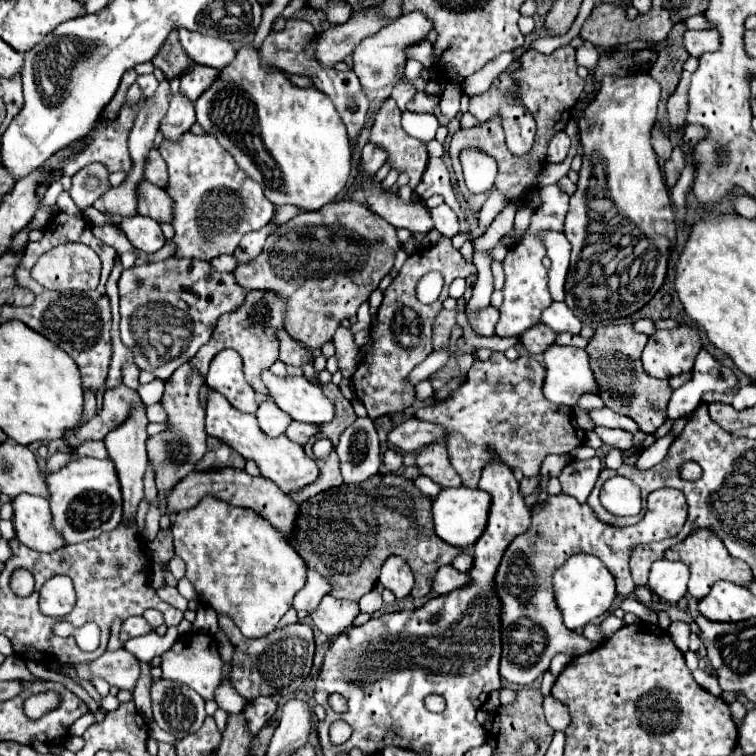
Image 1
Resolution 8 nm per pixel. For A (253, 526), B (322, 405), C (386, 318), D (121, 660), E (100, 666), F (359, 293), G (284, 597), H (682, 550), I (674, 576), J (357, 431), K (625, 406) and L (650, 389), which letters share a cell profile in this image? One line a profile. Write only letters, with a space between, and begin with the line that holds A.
A G
B
C
D E
F
H
I
J
K L

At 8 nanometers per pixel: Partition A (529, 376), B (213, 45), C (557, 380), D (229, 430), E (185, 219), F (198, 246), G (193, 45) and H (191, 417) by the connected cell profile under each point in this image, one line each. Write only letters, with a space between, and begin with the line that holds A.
A
B G
C
D
E F
H

